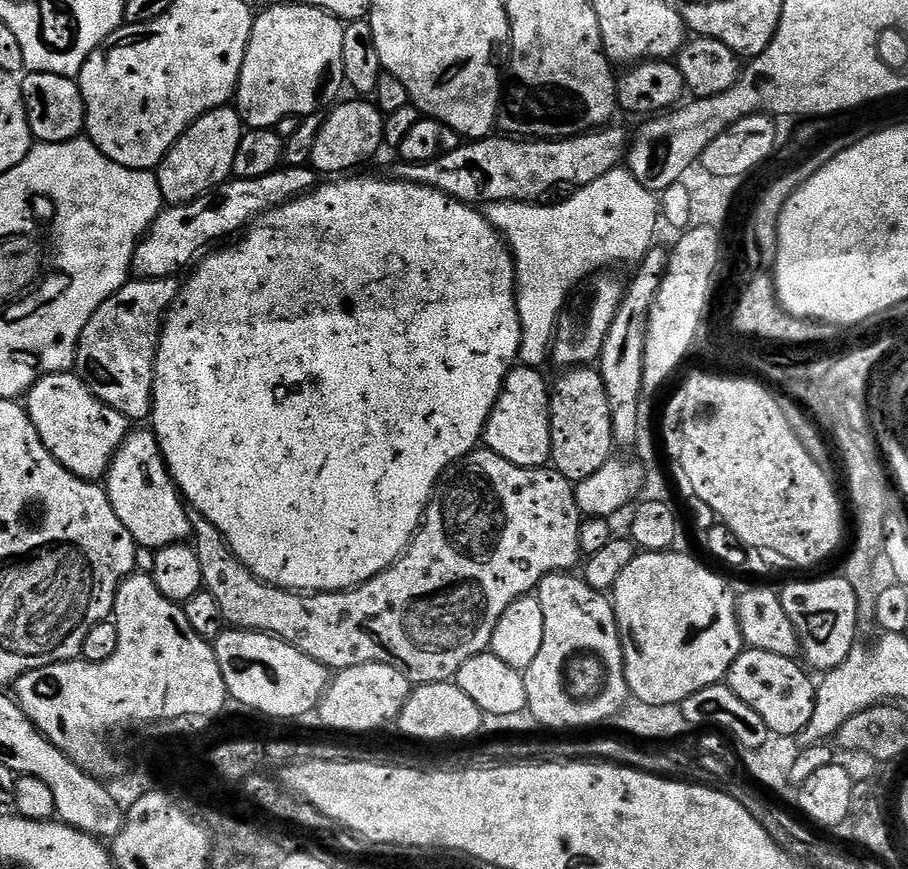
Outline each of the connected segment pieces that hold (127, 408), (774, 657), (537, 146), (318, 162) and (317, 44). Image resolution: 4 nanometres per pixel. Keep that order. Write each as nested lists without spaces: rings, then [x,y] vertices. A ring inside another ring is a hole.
[[[171,276],[153,280],[129,279],[128,283],[123,284],[113,296],[106,298],[106,302],[98,306],[98,310],[94,310],[90,322],[86,322],[86,330],[82,330],[80,335],[74,365],[76,375],[82,378],[82,382],[86,382],[88,389],[99,400],[106,402],[106,406],[118,410],[118,414],[122,414],[129,422],[147,421],[151,417],[154,366],[160,341],[160,329],[168,309],[176,303],[181,287],[181,281]]]
[[[748,648],[741,651],[738,659],[728,667],[728,688],[734,690],[734,694],[738,694],[738,698],[742,698],[742,702],[762,718],[762,722],[766,722],[773,737],[799,737],[814,714],[816,684],[807,676],[809,673],[796,663],[793,658],[782,658],[782,654],[766,654],[766,650]]]
[[[605,126],[565,140],[537,140],[513,138],[507,134],[493,134],[485,140],[462,142],[450,154],[417,164],[397,163],[395,179],[411,184],[430,186],[473,206],[497,204],[503,200],[536,202],[559,184],[583,186],[602,178],[610,170],[625,163],[630,136],[620,128]]]
[[[351,99],[345,104],[337,103],[324,116],[324,124],[318,130],[318,138],[314,142],[314,154],[310,161],[311,167],[315,168],[317,173],[351,173],[359,169],[356,168],[359,164],[366,163],[384,144],[384,116],[380,109],[367,99]]]
[[[280,2],[273,8],[266,9],[261,16],[259,13],[252,21],[250,42],[246,46],[246,58],[242,62],[242,74],[238,78],[234,97],[234,107],[245,125],[249,129],[275,129],[282,118],[303,118],[327,109],[337,99],[335,96],[339,94],[340,88],[345,87],[342,66],[343,33],[344,24],[341,21],[322,10],[314,10],[314,6],[290,6],[287,2]]]

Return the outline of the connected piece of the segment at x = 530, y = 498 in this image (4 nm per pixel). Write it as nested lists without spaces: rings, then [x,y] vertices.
[[[477,450],[471,452],[469,456],[463,456],[444,472],[440,477],[440,483],[432,491],[432,501],[428,503],[424,518],[420,521],[420,529],[416,531],[411,544],[408,545],[408,549],[399,560],[395,560],[386,570],[382,570],[377,576],[367,580],[365,584],[343,592],[305,594],[290,592],[286,588],[275,588],[272,584],[267,584],[265,580],[256,577],[237,556],[232,554],[228,545],[225,544],[218,526],[214,526],[214,522],[202,518],[202,514],[193,510],[189,511],[188,517],[194,529],[194,547],[198,554],[198,562],[202,566],[203,591],[214,594],[218,607],[222,609],[225,625],[241,632],[266,632],[270,636],[277,636],[278,639],[285,640],[290,646],[294,646],[302,654],[314,658],[314,662],[318,662],[329,670],[362,666],[370,662],[395,666],[398,670],[402,670],[402,674],[406,674],[406,678],[413,686],[449,683],[458,674],[462,662],[470,662],[470,658],[474,658],[479,652],[489,651],[494,626],[498,626],[498,618],[502,618],[502,614],[506,614],[506,606],[510,606],[510,602],[535,593],[536,589],[540,587],[542,578],[549,576],[552,572],[572,572],[575,564],[577,563],[577,567],[582,560],[578,542],[578,530],[582,517],[576,501],[576,489],[573,481],[567,480],[563,474],[551,466],[542,468],[514,466],[514,462],[506,462],[506,458],[487,450]]]

